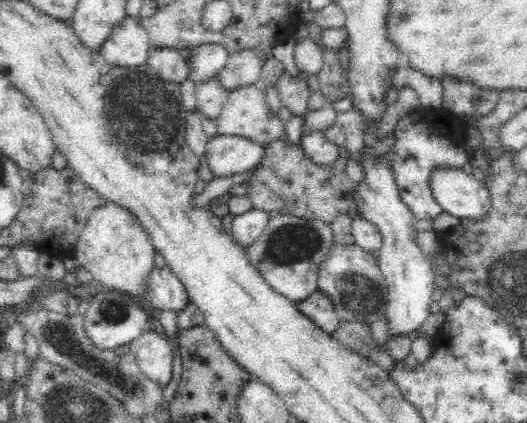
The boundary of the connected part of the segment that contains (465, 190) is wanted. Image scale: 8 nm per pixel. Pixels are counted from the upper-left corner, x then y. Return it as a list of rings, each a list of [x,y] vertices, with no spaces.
[[[436,167],[428,182],[435,201],[450,215],[460,219],[484,219],[492,209],[491,196],[484,182],[462,169]]]

